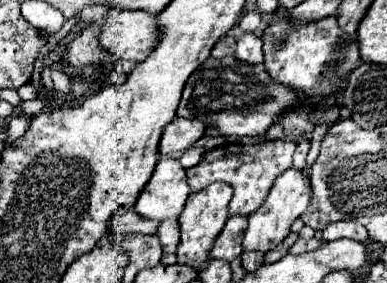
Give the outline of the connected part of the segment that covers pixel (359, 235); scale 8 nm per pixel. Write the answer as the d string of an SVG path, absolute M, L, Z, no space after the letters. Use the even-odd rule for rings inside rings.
M336 221L336 223L330 223L322 235L324 241L334 241L334 239L342 239L342 237L364 243L368 239L368 233L362 225L358 225L354 221Z

